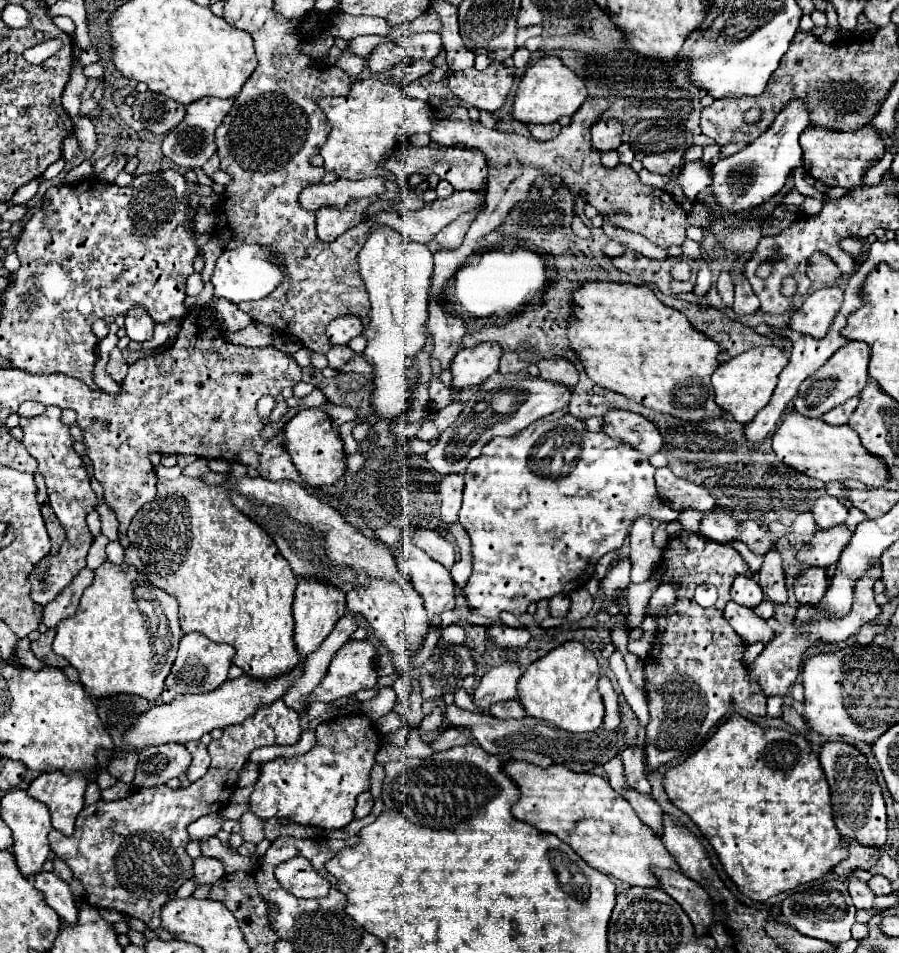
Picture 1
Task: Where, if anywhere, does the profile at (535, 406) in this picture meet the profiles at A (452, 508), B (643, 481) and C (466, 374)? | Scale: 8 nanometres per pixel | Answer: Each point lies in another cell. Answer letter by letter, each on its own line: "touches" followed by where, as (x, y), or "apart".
A: touches (453, 473)
B: touches (508, 436)
C: touches (488, 378)

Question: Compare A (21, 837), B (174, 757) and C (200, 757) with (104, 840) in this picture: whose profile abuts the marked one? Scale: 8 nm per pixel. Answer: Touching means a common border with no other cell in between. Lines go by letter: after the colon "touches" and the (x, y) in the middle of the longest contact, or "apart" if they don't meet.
A: touches (48, 841)
B: touches (149, 786)
C: touches (208, 766)

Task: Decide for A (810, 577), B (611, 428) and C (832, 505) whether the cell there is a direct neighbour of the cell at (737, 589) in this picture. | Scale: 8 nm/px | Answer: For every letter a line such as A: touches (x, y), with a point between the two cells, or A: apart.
A: apart
B: apart
C: apart

